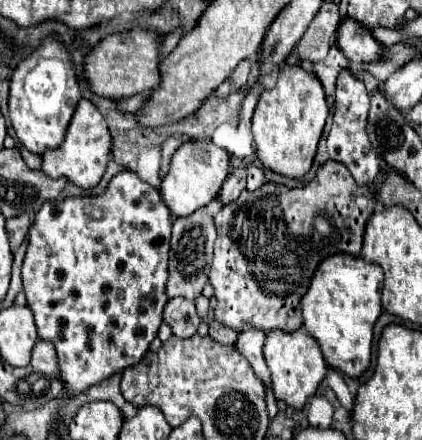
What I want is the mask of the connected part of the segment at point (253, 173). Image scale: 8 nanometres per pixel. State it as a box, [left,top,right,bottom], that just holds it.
[246,166,264,190]

